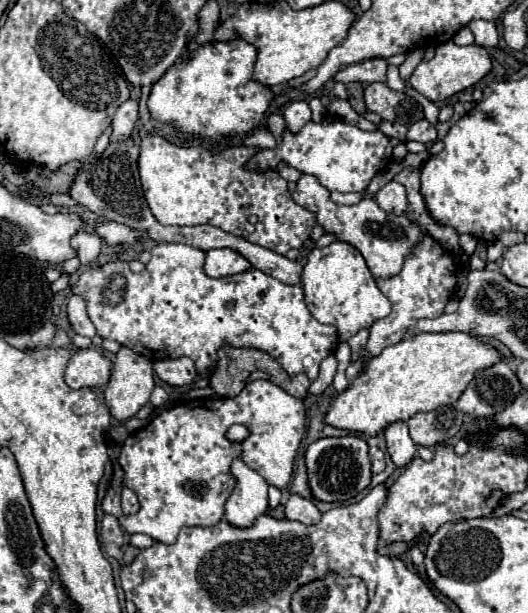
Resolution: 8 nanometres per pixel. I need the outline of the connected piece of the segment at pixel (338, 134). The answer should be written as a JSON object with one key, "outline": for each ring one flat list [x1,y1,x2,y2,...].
{"outline":[[327,116,321,122,307,122,299,132,285,128,283,140,275,148,261,148,247,160,247,166,243,168,265,174,267,170,277,172,277,166,285,162,287,166,297,168,301,174,315,176,329,192,357,192,365,190,371,178,391,162,391,150,393,146,389,138,379,130,365,132,353,124]]}

